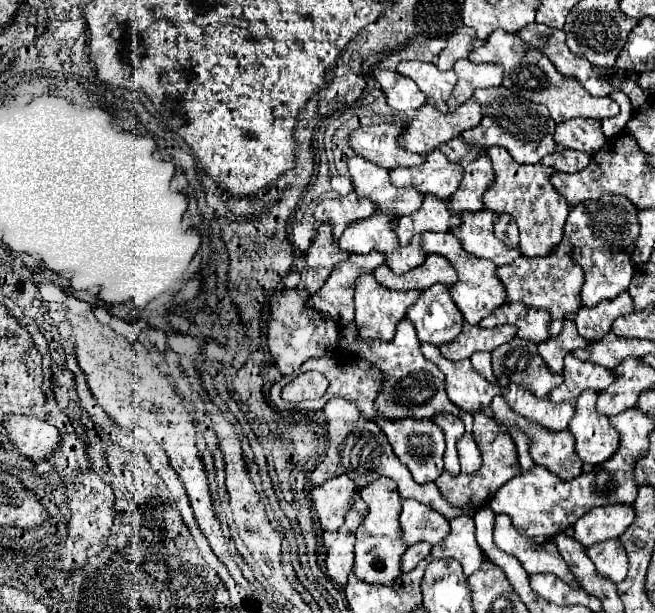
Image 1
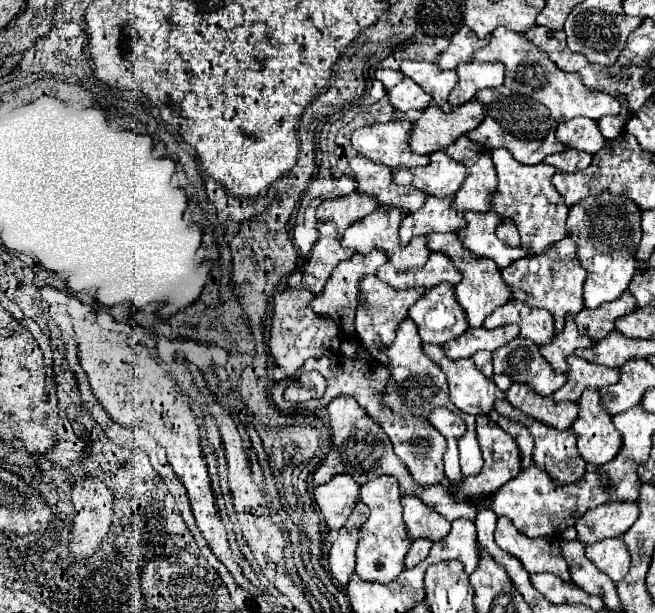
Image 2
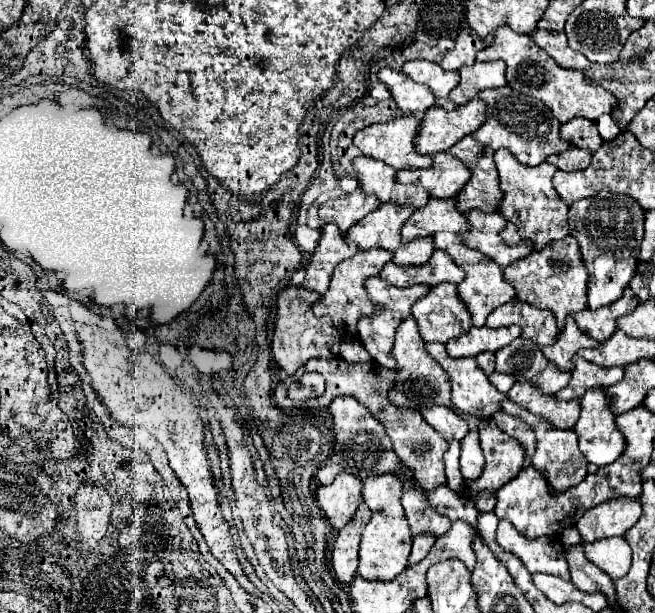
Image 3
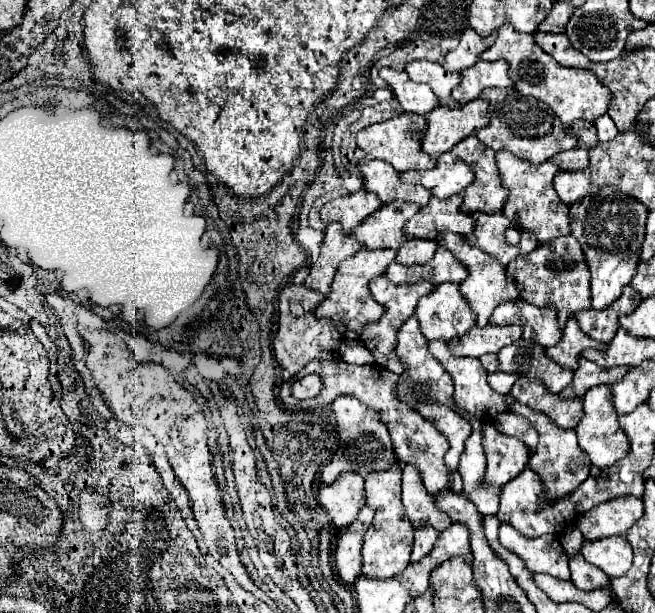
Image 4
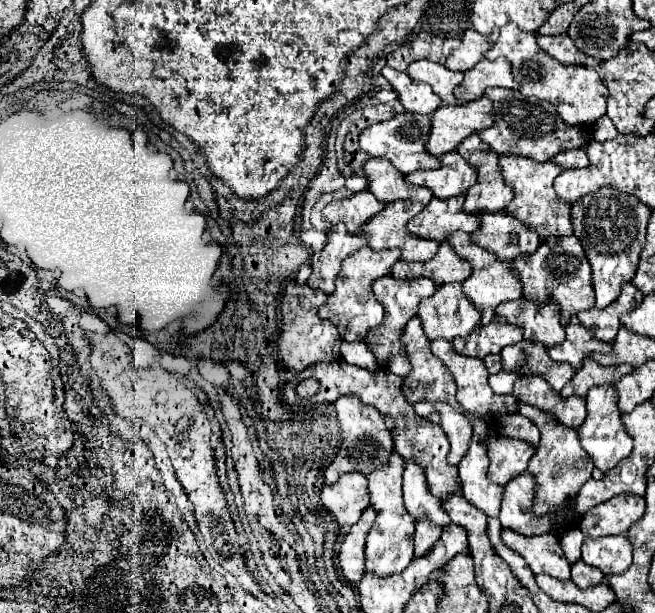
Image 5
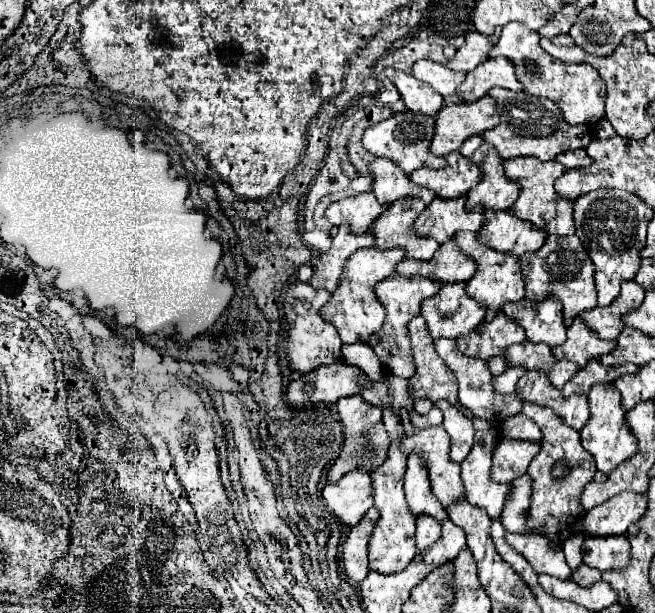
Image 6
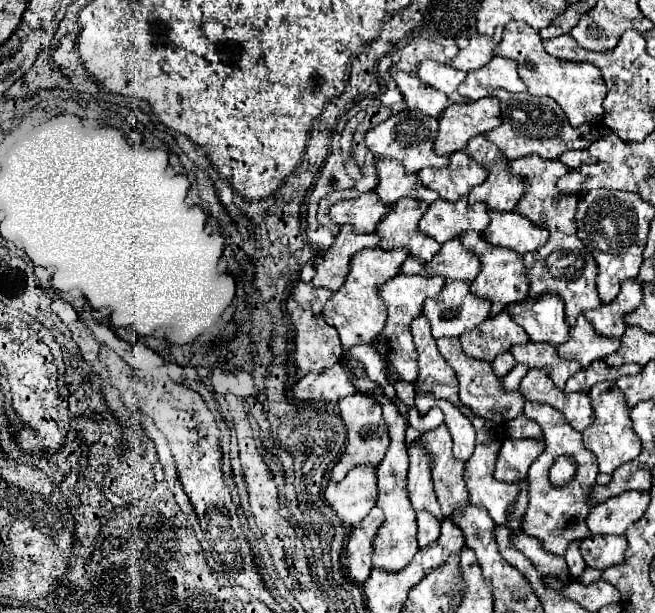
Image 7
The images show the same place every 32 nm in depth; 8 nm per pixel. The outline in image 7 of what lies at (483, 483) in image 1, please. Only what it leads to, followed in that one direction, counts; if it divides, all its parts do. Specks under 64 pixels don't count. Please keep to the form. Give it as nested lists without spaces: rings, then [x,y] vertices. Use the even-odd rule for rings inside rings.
[[[506,438],[496,456],[494,478],[502,482],[516,482],[526,476],[532,460],[544,450],[542,440],[512,440]]]

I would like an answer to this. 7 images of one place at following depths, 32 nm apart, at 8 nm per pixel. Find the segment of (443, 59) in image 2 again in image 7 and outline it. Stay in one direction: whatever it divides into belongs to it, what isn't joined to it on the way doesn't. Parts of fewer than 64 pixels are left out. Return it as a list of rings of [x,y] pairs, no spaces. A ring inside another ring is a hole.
[[[474,34],[474,36],[470,36],[468,46],[458,52],[458,56],[450,62],[450,66],[456,70],[464,70],[464,72],[476,70],[476,68],[488,64],[488,60],[492,58],[492,48],[496,48],[492,38]]]

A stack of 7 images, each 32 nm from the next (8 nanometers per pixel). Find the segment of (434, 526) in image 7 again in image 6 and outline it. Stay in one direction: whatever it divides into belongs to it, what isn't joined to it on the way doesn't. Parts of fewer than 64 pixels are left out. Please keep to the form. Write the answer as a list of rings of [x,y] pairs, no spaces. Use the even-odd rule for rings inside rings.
[[[420,516],[416,524],[416,550],[418,554],[428,550],[438,538],[440,538],[442,526],[436,520],[430,520],[428,516]]]

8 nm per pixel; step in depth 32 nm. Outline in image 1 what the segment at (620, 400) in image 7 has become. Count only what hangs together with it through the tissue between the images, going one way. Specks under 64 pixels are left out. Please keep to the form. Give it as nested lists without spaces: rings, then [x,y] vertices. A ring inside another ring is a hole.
[[[592,390],[582,392],[578,396],[578,400],[576,400],[576,414],[568,424],[568,432],[576,438],[576,454],[578,454],[578,458],[584,464],[592,464],[592,466],[602,464],[604,460],[608,460],[618,448],[618,432],[610,426],[608,418],[604,418],[604,416],[600,416],[596,412],[596,396],[598,394],[592,392]]]

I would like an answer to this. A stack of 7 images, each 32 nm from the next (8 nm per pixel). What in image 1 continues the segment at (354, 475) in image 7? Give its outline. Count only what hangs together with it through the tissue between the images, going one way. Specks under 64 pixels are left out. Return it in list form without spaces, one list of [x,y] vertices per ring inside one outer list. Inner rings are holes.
[[[336,476],[326,480],[322,486],[310,490],[310,500],[316,508],[318,524],[326,532],[336,532],[344,522],[344,512],[352,502],[354,482],[348,476]]]

